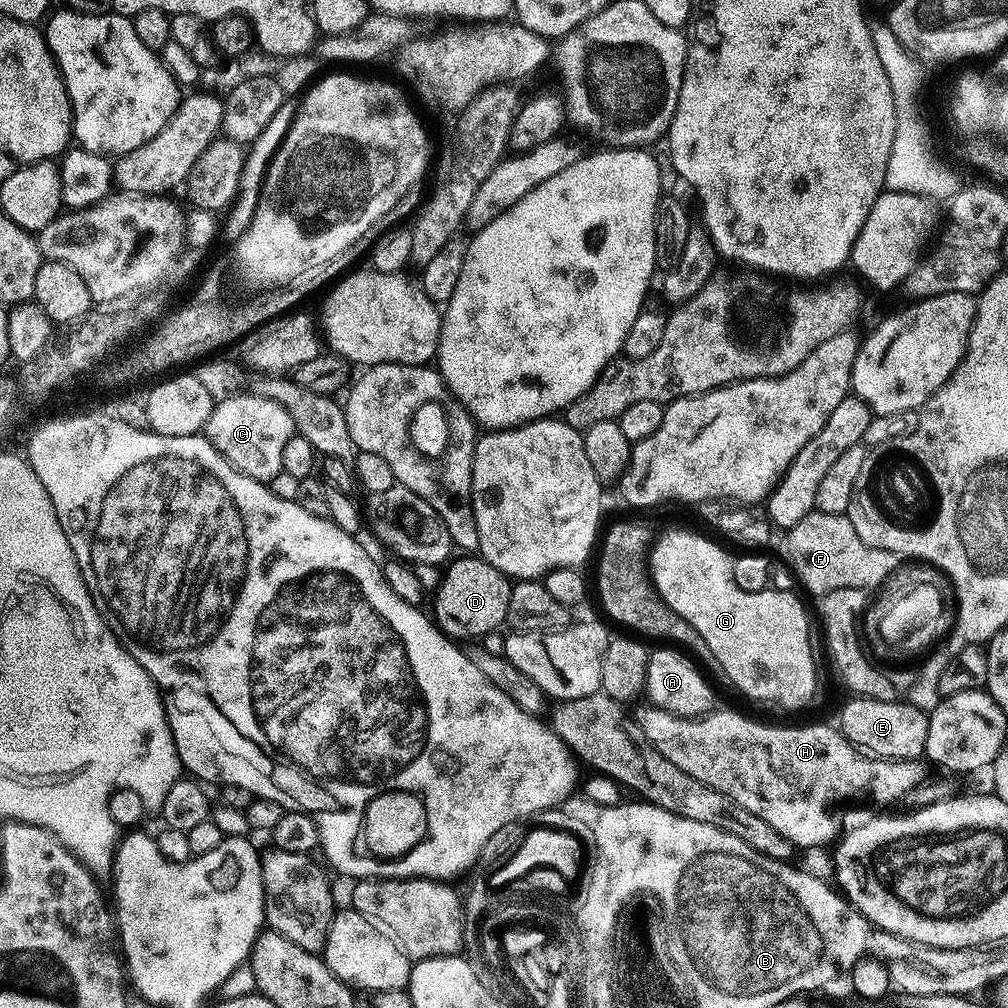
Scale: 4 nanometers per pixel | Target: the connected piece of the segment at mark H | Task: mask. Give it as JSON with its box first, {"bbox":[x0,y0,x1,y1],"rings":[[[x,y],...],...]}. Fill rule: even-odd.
{"bbox":[636,706,901,849],"rings":[[[643,706],[636,714],[639,731],[645,741],[670,758],[678,770],[686,770],[690,778],[722,790],[738,806],[746,806],[750,814],[758,814],[762,822],[770,822],[778,834],[782,834],[797,849],[816,848],[828,844],[840,832],[840,824],[832,817],[832,807],[847,800],[860,800],[872,796],[876,804],[892,804],[901,799],[900,768],[896,762],[889,762],[871,754],[865,754],[845,738],[843,732],[828,724],[804,724],[801,728],[775,728],[772,724],[759,724],[740,712],[719,712],[713,710],[707,716],[689,718],[675,716],[661,708]]]}

